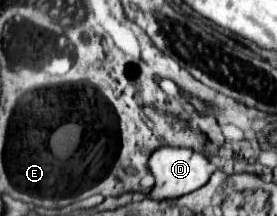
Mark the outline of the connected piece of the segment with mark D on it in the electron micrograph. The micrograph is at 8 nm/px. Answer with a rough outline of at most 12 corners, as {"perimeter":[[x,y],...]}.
{"perimeter":[[193,148],[151,154],[153,198],[201,188],[213,166]]}

